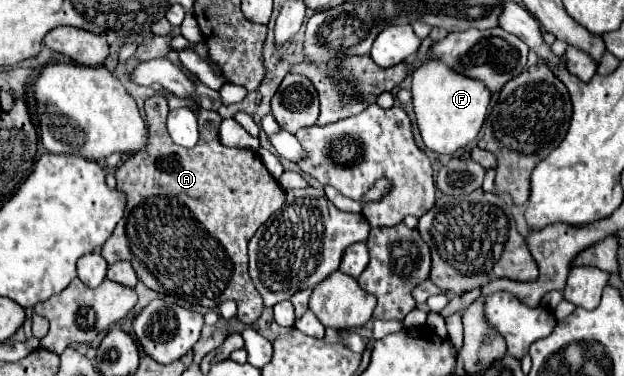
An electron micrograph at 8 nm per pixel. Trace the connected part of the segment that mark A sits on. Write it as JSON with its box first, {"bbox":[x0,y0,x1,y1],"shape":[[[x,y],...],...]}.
{"bbox":[101,93,285,325],"shape":[[[155,93],[155,97],[149,97],[145,101],[145,119],[147,119],[147,129],[149,129],[149,139],[147,139],[147,145],[137,151],[135,155],[131,155],[127,161],[123,161],[117,171],[115,171],[115,177],[117,177],[117,189],[119,191],[125,191],[127,195],[127,207],[125,207],[125,215],[123,219],[117,223],[113,235],[105,241],[103,249],[101,249],[101,255],[103,259],[111,265],[111,263],[117,263],[117,261],[129,261],[139,277],[141,283],[145,283],[149,289],[157,291],[157,293],[163,293],[163,295],[171,295],[171,297],[177,297],[177,299],[183,299],[191,305],[205,305],[209,303],[209,307],[215,307],[217,303],[221,301],[227,301],[227,299],[235,299],[237,301],[237,317],[251,325],[259,319],[261,311],[263,311],[263,299],[259,295],[259,291],[255,289],[251,277],[249,277],[249,259],[247,259],[247,243],[249,239],[255,235],[255,231],[259,229],[259,225],[263,221],[267,221],[279,207],[283,207],[285,203],[285,191],[279,187],[279,183],[271,177],[271,173],[267,171],[267,167],[263,165],[261,157],[255,153],[255,151],[249,151],[249,149],[229,149],[225,145],[219,143],[219,113],[217,111],[205,111],[205,109],[197,109],[193,105],[189,105],[189,109],[197,115],[197,123],[199,123],[199,141],[195,147],[191,149],[185,149],[185,147],[179,147],[171,141],[169,133],[167,133],[167,127],[165,127],[165,119],[169,115],[169,105],[167,105],[167,99],[165,95],[161,93]]]}

